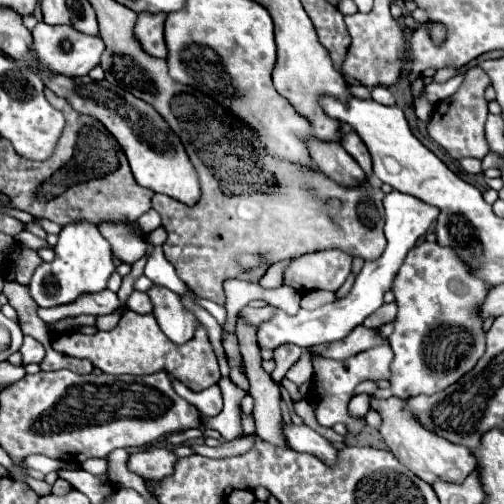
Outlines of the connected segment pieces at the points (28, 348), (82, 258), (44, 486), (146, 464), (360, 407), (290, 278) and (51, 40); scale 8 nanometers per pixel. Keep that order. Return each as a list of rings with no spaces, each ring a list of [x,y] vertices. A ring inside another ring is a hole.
[[[24,337],[24,343],[20,347],[20,355],[22,355],[22,365],[40,363],[44,359],[44,347],[34,337]]]
[[[76,221],[64,225],[54,251],[56,251],[56,259],[52,263],[40,265],[34,271],[32,281],[28,283],[30,295],[40,307],[72,303],[82,293],[102,291],[106,289],[108,277],[116,269],[108,241],[102,237],[98,227],[90,221]]]
[[[26,475],[27,484],[41,497],[51,493],[51,486],[45,481],[36,480]]]
[[[150,449],[138,451],[128,457],[128,469],[142,479],[162,479],[172,473],[176,455],[170,449]]]
[[[368,393],[354,395],[354,397],[350,399],[350,405],[348,405],[348,409],[350,409],[350,413],[352,413],[354,417],[364,417],[366,411],[368,411],[368,407],[370,407],[370,395],[368,395]]]
[[[318,251],[298,257],[284,273],[284,283],[294,289],[336,291],[350,275],[352,257],[342,251]]]
[[[40,21],[34,27],[32,37],[34,37],[36,55],[40,57],[40,65],[44,69],[50,69],[54,73],[68,75],[68,77],[88,75],[88,71],[100,63],[100,57],[106,49],[106,45],[100,37],[90,37],[86,33],[78,33],[78,29],[70,29],[70,25],[56,25],[54,27],[54,25],[44,25],[44,21]]]

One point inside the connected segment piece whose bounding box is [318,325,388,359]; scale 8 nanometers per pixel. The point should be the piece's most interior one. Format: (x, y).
(363, 338)

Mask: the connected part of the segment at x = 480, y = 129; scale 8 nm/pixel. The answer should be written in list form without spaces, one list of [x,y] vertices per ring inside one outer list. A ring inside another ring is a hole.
[[[472,67],[472,69],[468,69],[464,83],[452,95],[452,99],[438,101],[438,105],[432,111],[432,119],[428,123],[428,135],[436,143],[440,143],[454,159],[464,159],[464,157],[482,159],[488,153],[486,133],[484,133],[484,123],[486,123],[486,115],[488,115],[488,101],[484,97],[484,89],[488,85],[490,85],[488,75],[482,69]]]

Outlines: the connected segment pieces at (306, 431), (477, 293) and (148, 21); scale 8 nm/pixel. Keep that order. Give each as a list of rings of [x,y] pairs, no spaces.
[[[284,425],[284,435],[286,435],[286,441],[290,441],[288,445],[294,451],[310,453],[326,465],[334,465],[334,461],[338,461],[338,449],[306,425],[300,425],[300,427],[298,425]]]
[[[424,241],[406,255],[392,285],[398,305],[394,333],[390,335],[390,347],[394,351],[392,395],[406,399],[422,393],[438,393],[476,365],[476,359],[486,349],[486,337],[476,309],[488,289],[448,247]]]
[[[140,13],[134,27],[134,35],[140,41],[142,49],[154,57],[166,57],[164,21],[166,13]]]

